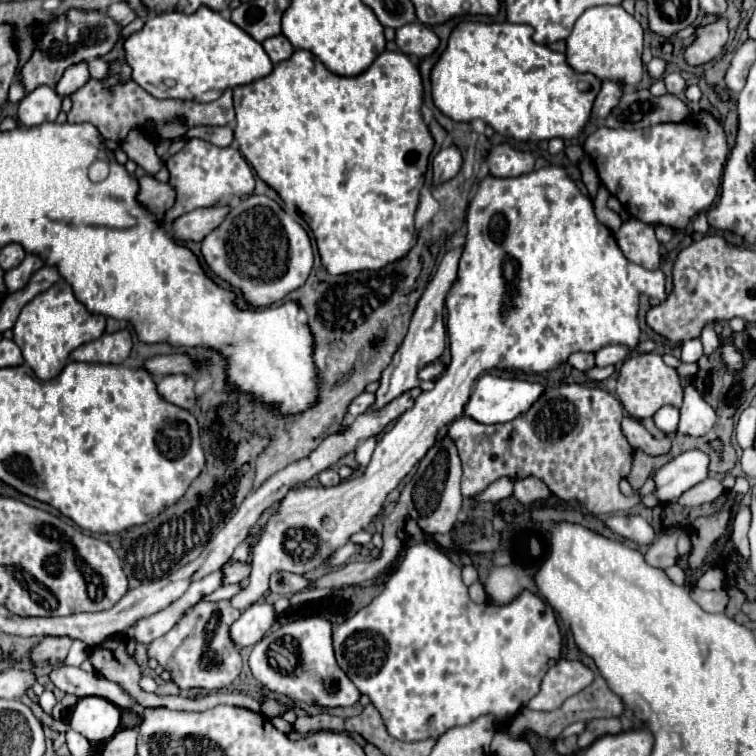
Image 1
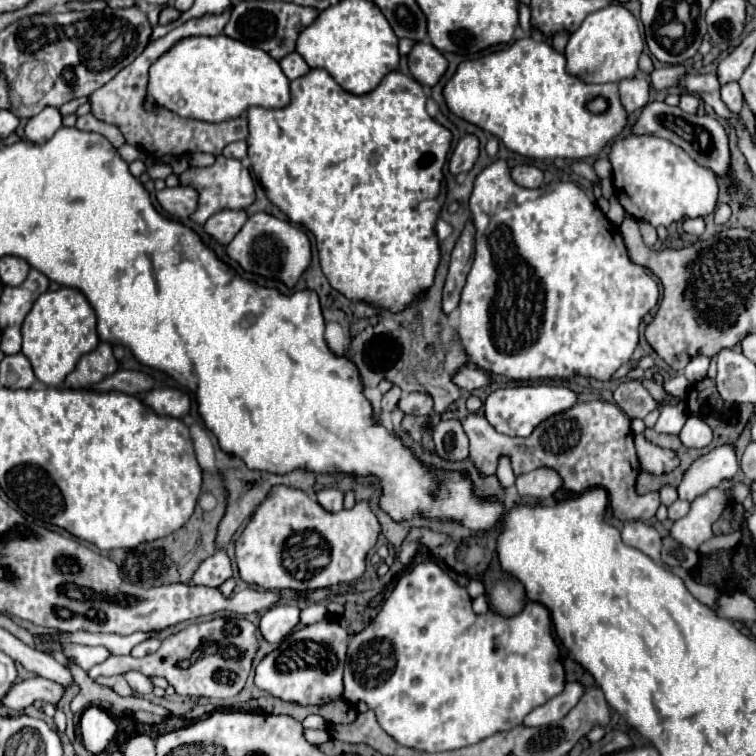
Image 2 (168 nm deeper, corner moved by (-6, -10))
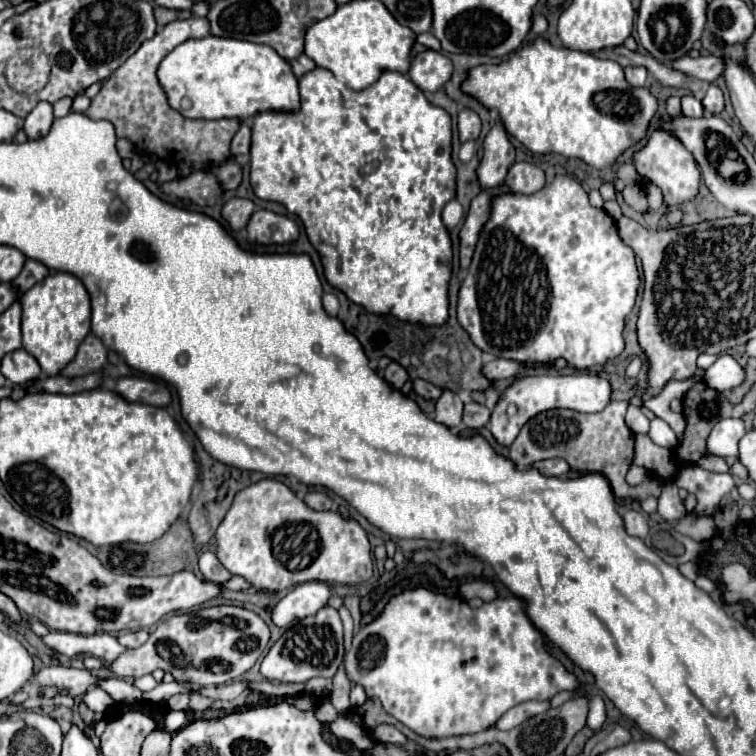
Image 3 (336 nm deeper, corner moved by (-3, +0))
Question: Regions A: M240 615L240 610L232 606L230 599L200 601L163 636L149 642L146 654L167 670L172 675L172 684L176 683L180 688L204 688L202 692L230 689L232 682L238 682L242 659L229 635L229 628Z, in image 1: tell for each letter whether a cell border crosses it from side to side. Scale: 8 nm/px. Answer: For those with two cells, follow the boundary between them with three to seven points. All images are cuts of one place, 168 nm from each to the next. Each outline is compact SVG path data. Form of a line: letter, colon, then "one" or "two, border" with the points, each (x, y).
A: one

